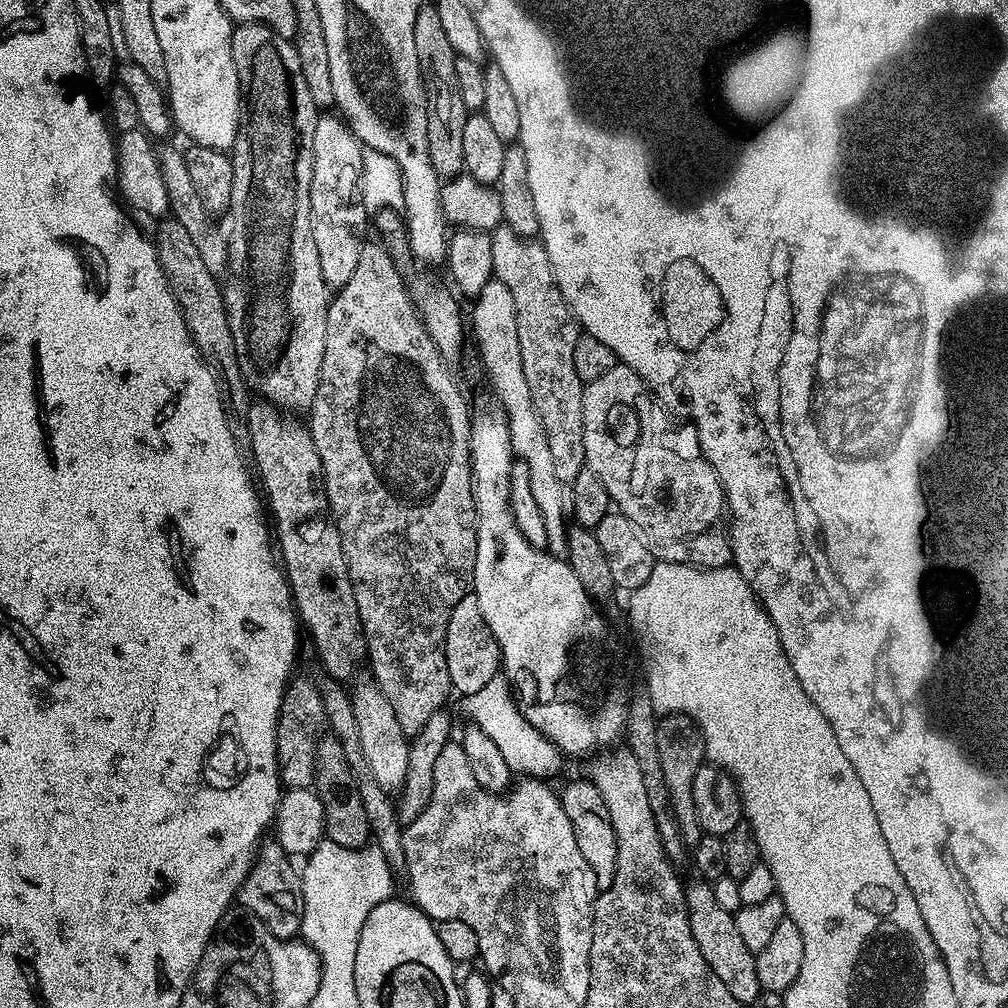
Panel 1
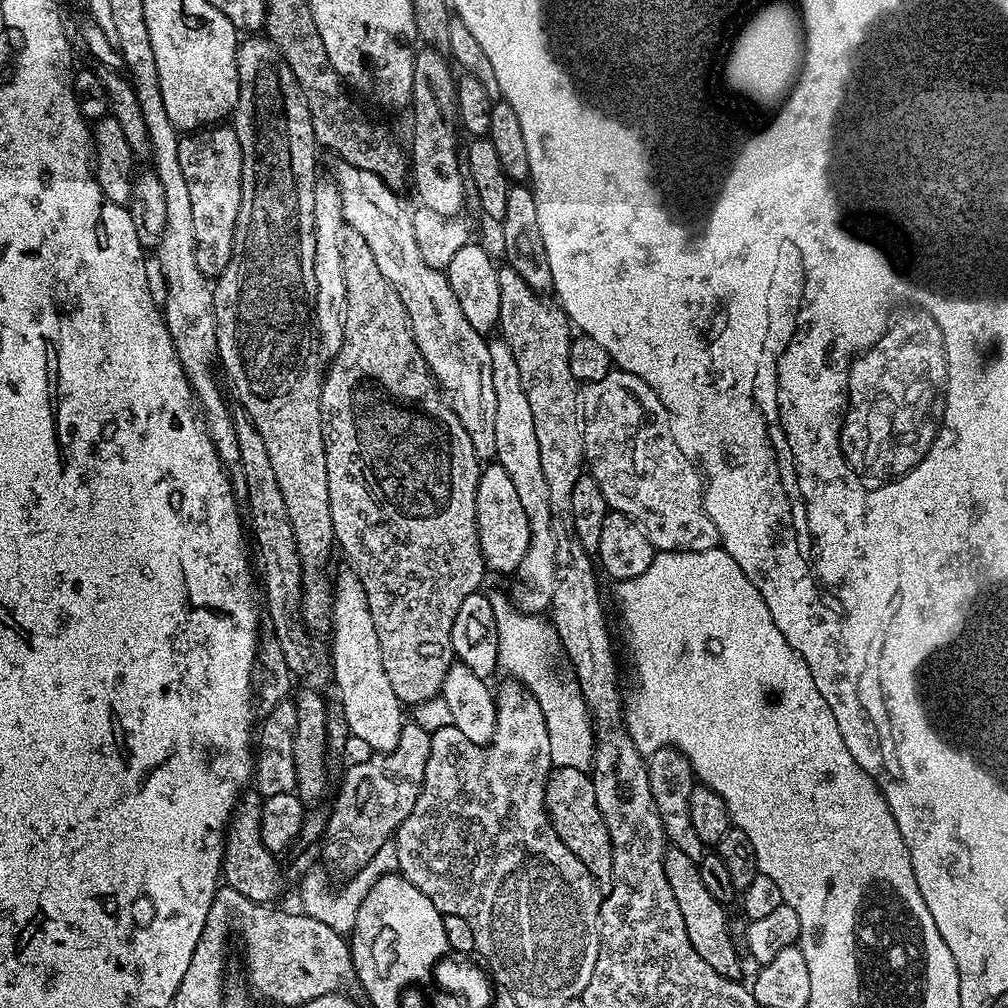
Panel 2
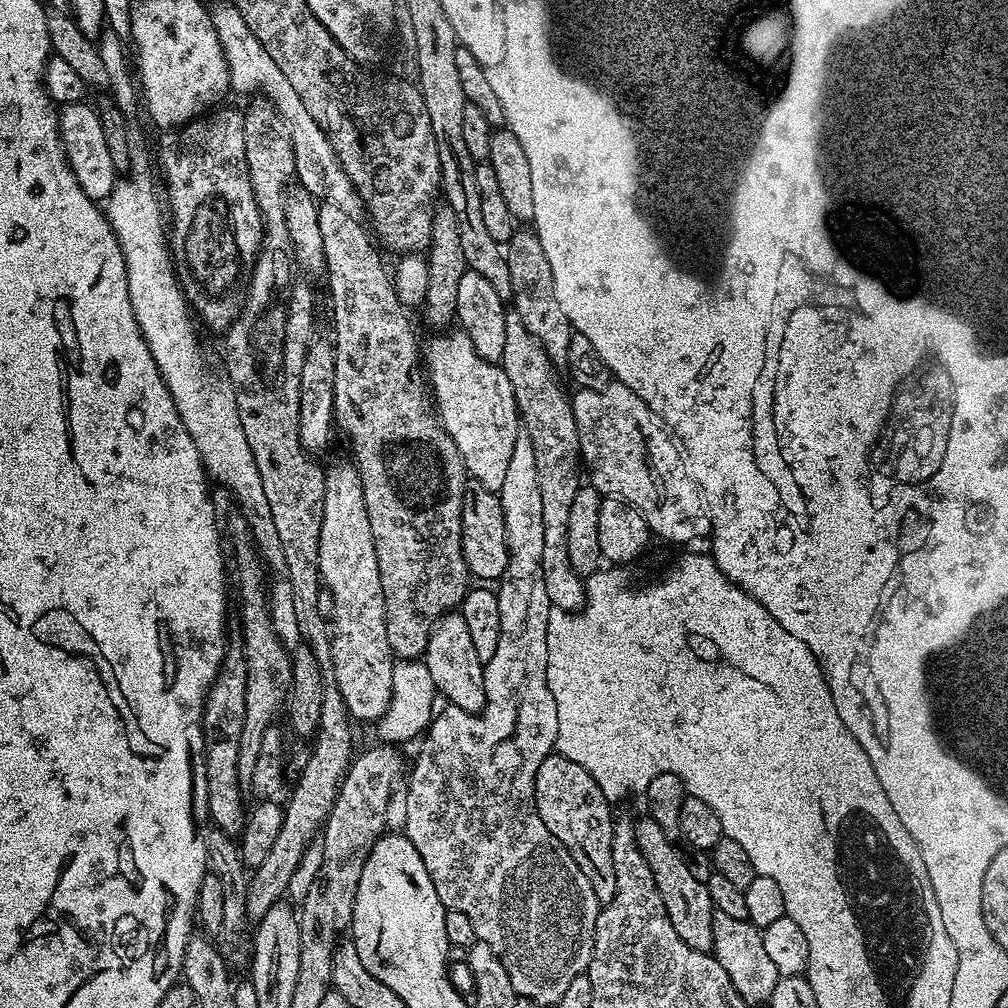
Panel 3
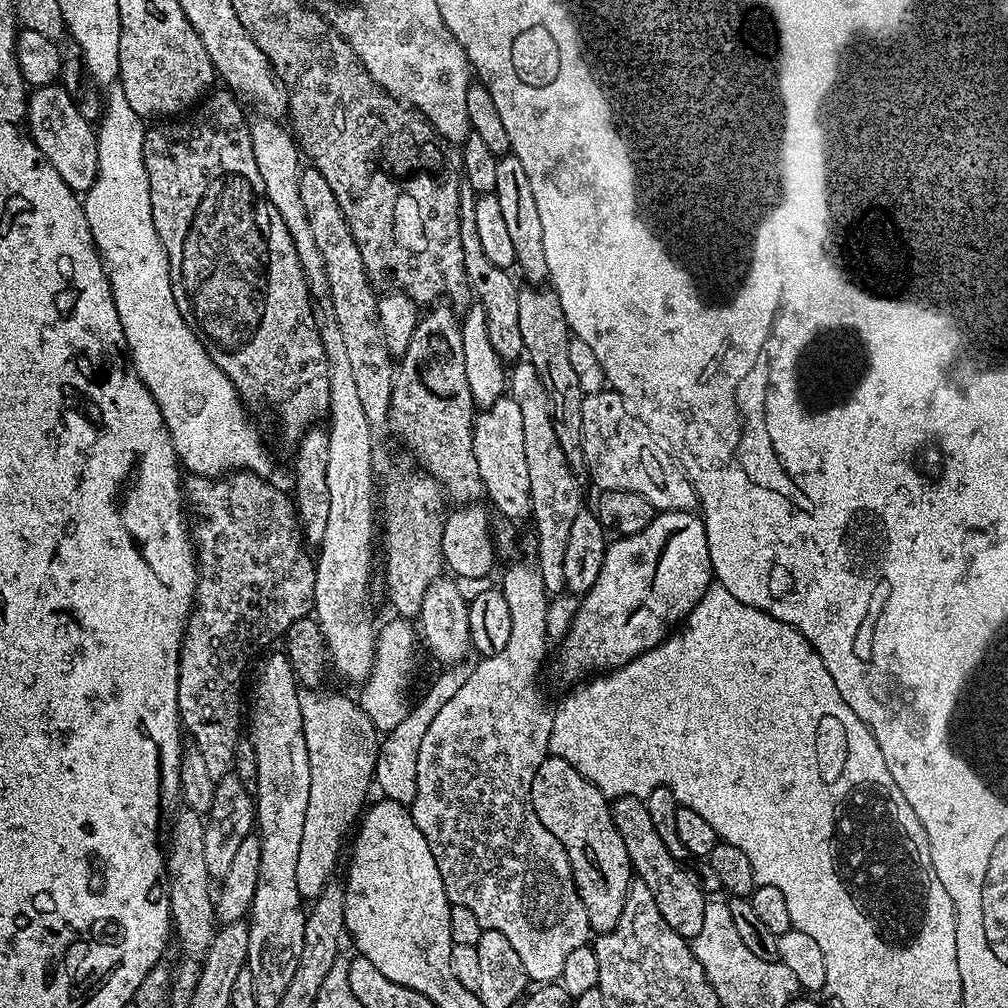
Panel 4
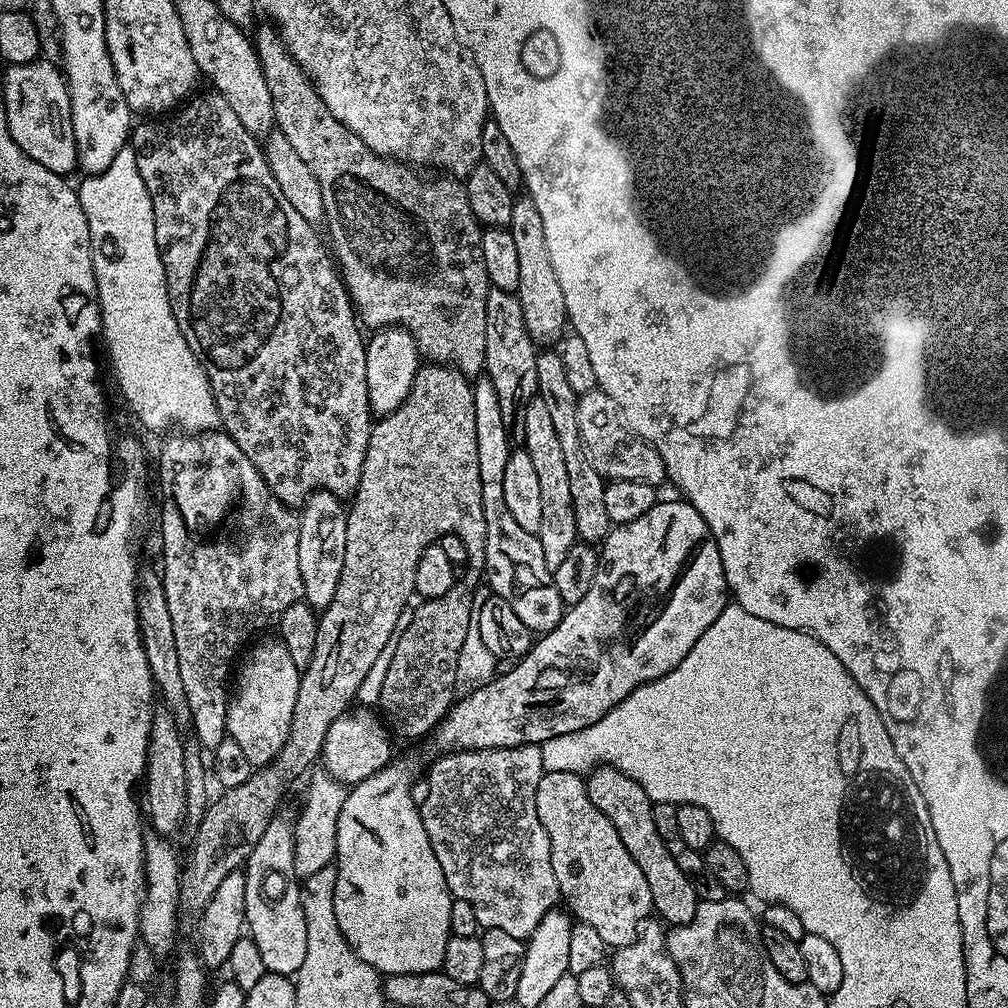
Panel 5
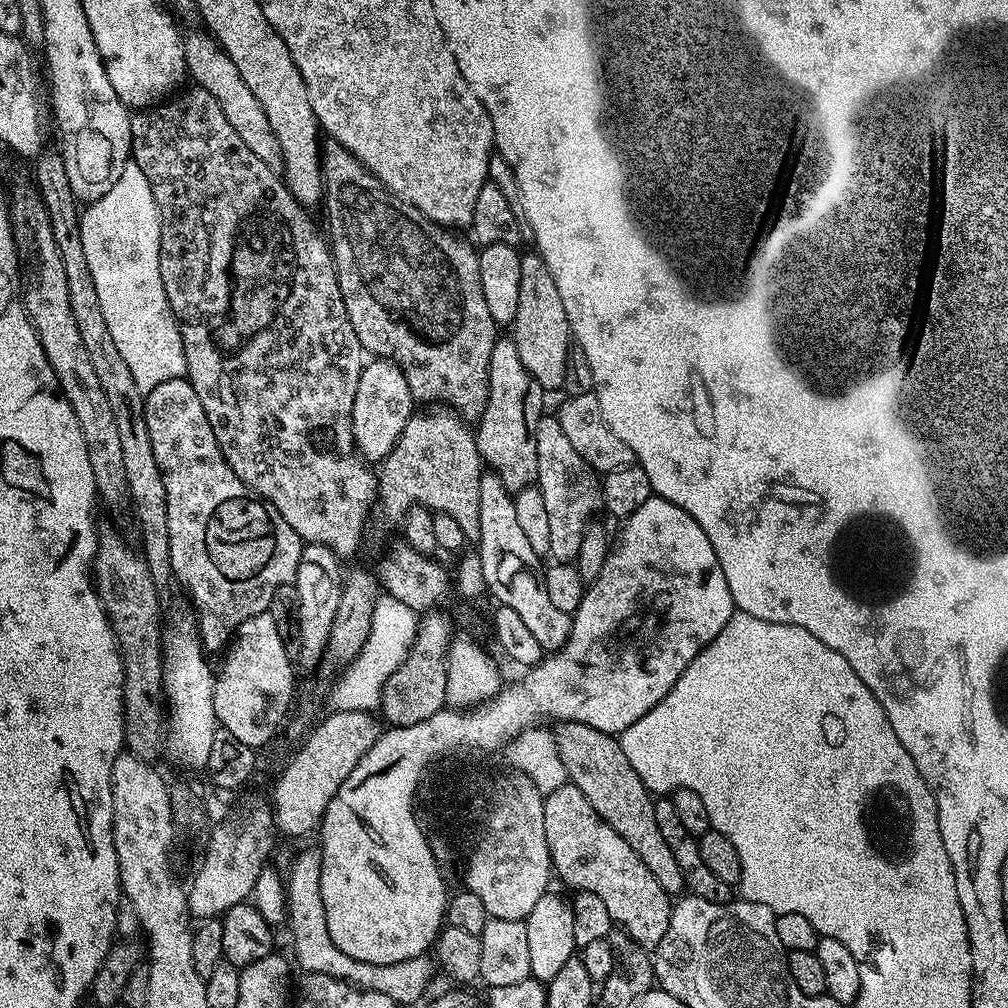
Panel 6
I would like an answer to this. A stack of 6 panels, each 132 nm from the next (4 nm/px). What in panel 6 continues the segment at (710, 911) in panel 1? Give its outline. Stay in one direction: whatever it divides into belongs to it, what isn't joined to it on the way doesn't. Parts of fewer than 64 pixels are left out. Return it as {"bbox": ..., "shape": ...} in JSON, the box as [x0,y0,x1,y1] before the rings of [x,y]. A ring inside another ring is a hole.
{"bbox":[555,722,683,894],"shape":[[[560,722],[555,728],[556,749],[565,777],[586,794],[586,802],[590,802],[596,813],[630,845],[630,850],[646,862],[646,868],[654,874],[662,890],[669,894],[683,893],[682,870],[658,831],[658,818],[654,818],[653,793],[649,792],[642,778],[638,778],[638,770],[630,766],[630,758],[626,758],[619,739],[611,732],[594,730],[594,726],[585,724]]]}

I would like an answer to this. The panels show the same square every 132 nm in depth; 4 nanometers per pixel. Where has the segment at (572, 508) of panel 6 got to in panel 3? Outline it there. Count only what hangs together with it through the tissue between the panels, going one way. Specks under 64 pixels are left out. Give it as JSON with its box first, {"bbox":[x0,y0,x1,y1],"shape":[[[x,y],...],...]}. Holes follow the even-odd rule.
{"bbox":[499,310,584,612],"shape":[[[513,310],[506,318],[506,346],[502,349],[499,363],[506,378],[510,378],[523,431],[527,432],[530,442],[534,442],[538,487],[542,489],[542,526],[546,526],[542,537],[542,583],[546,585],[546,598],[550,598],[553,608],[578,612],[584,607],[584,580],[574,566],[570,566],[570,553],[566,547],[570,505],[574,502],[574,494],[578,494],[582,487],[582,457],[572,401],[556,377],[557,365]]]}

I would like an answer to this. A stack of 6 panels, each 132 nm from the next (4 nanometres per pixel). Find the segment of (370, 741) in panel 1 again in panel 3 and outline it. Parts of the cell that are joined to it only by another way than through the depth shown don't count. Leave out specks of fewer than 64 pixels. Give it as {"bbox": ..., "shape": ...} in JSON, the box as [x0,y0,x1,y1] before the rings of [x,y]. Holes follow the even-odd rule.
{"bbox":[318,464,394,722],"shape":[[[355,464],[327,465],[324,473],[324,501],[322,502],[322,530],[318,542],[318,566],[323,587],[332,595],[330,627],[332,630],[332,661],[336,675],[336,689],[348,707],[349,717],[355,721],[376,722],[391,700],[391,678],[394,657],[390,642],[386,642],[386,606],[382,598],[382,578],[378,578],[378,554],[374,554],[374,534],[370,534],[370,518],[362,498],[362,480]]]}

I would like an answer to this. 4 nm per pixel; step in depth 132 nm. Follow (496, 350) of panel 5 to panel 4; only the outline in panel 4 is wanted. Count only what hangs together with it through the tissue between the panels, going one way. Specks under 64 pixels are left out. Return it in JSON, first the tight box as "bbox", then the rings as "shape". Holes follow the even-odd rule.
{"bbox":[460,186,525,362],"shape":[[[467,186],[461,187],[460,229],[462,230],[464,273],[468,279],[469,289],[474,293],[482,310],[486,310],[486,327],[494,350],[498,350],[498,354],[504,361],[516,362],[525,355],[521,327],[518,326],[518,298],[521,289],[516,286],[517,277],[509,269],[494,266],[494,262],[490,262],[490,258],[486,258],[486,253],[482,251],[482,242],[478,239],[478,225],[474,222],[475,205],[476,196],[472,189]]]}

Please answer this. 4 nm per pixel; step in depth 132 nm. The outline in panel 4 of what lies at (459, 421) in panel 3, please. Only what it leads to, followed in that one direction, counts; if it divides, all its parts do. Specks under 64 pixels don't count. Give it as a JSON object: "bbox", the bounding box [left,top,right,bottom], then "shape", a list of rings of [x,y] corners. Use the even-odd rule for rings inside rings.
{"bbox":[472,395,532,522],"shape":[[[511,395],[501,396],[494,406],[483,409],[472,425],[474,458],[478,460],[478,474],[484,483],[487,503],[500,511],[501,517],[513,522],[527,517],[532,511],[530,498],[530,470],[526,467],[526,449],[522,434],[522,410]]]}

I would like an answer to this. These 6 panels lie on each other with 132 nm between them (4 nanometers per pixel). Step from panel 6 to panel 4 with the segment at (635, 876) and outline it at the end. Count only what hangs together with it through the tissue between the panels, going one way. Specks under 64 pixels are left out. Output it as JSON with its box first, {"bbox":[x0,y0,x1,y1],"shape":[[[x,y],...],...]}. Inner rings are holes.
{"bbox":[530,754,634,934],"shape":[[[549,754],[542,766],[538,766],[538,774],[534,774],[530,798],[538,822],[562,842],[566,858],[570,858],[578,898],[582,898],[582,906],[586,906],[589,929],[596,934],[609,932],[622,915],[628,887],[634,879],[626,842],[622,842],[622,834],[618,834],[618,826],[614,826],[609,797],[582,778],[570,762]]]}

